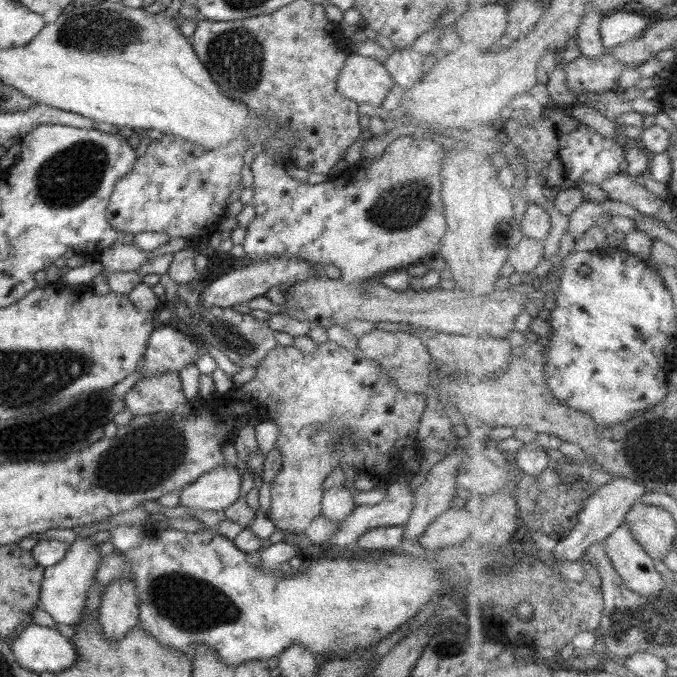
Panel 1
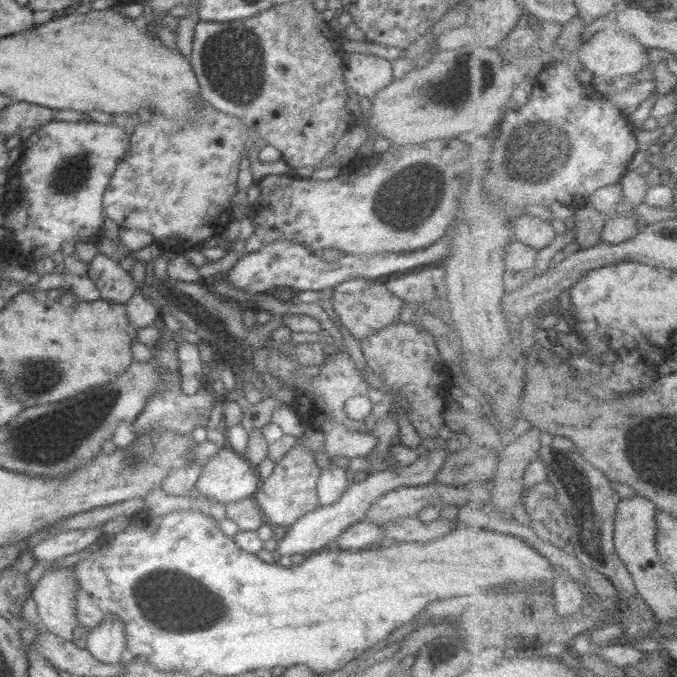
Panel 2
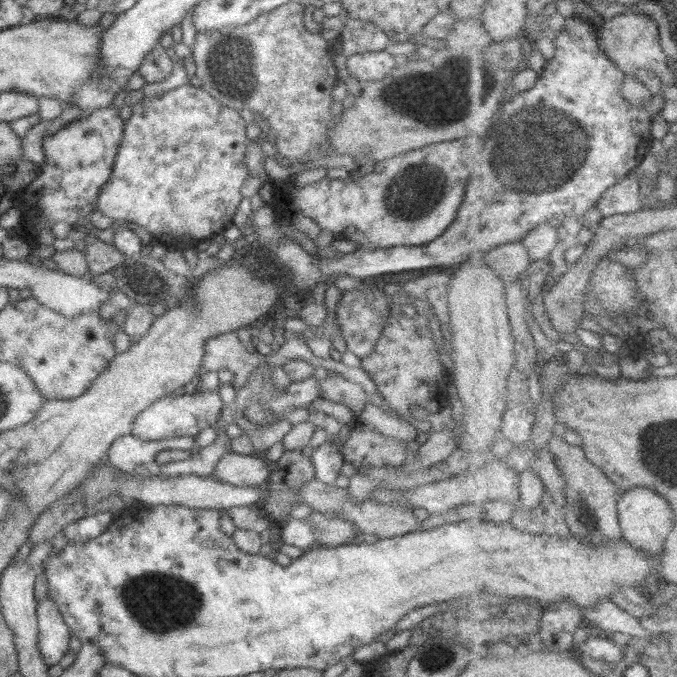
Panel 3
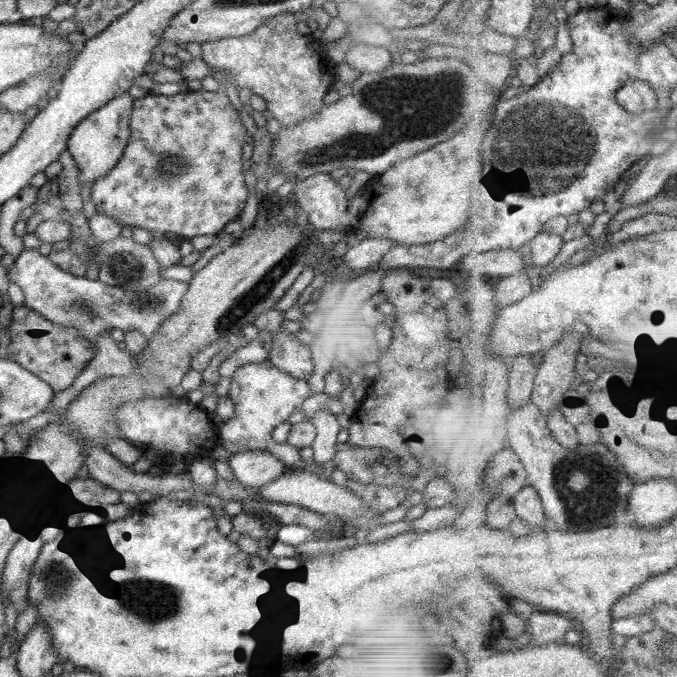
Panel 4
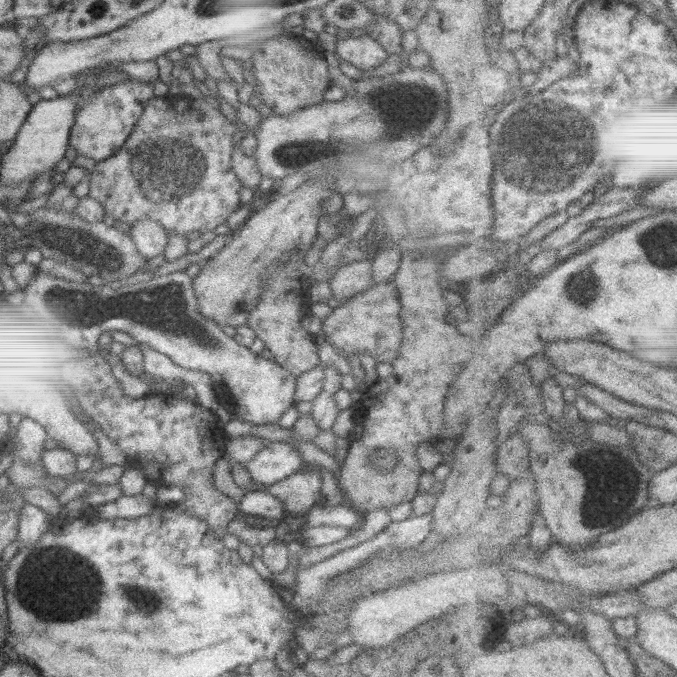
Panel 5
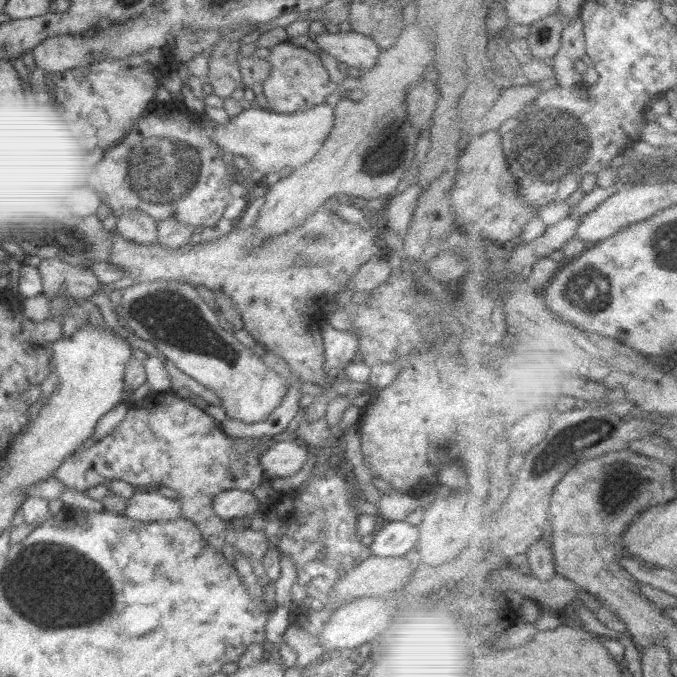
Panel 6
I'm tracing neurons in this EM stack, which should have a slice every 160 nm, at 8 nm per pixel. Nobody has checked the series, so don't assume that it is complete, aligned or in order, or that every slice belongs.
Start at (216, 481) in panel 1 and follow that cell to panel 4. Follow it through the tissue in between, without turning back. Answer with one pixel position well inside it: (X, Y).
(255, 468)

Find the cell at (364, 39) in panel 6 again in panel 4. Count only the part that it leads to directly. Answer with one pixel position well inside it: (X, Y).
(365, 59)

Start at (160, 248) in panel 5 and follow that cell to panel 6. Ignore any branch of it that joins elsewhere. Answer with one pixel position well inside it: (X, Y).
(133, 225)

